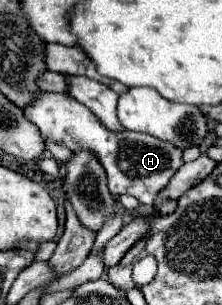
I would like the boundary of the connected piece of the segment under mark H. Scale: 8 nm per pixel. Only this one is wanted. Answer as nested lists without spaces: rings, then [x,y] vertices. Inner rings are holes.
[[[42,92],[38,98],[24,108],[24,114],[30,122],[34,122],[44,138],[52,138],[58,144],[70,150],[90,150],[94,152],[108,174],[108,188],[114,196],[130,194],[138,198],[142,204],[152,206],[158,192],[170,182],[170,178],[178,172],[182,162],[182,152],[170,142],[162,142],[154,136],[140,134],[140,132],[120,132],[114,134],[106,130],[100,120],[80,102],[76,102],[68,94],[50,94]]]

